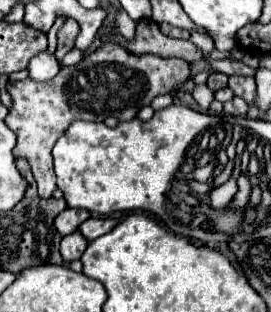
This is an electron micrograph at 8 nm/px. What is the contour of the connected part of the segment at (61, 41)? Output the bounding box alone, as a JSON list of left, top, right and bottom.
[56,18,80,60]

